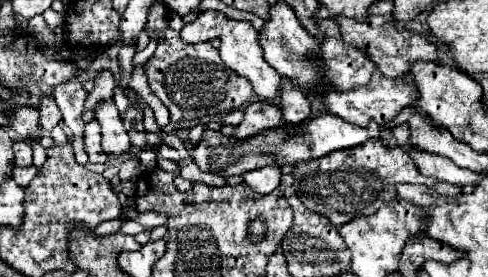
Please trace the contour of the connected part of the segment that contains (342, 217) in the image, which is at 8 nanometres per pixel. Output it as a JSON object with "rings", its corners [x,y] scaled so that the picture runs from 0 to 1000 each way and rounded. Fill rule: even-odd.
{"rings":[[[832,462],[832,491],[820,498],[816,527],[807,534],[791,527],[779,498],[758,498],[725,534],[684,542],[652,578],[611,585],[598,621],[607,643],[602,671],[611,686],[611,715],[623,729],[627,751],[672,780],[672,794],[684,816],[701,816],[725,794],[725,780],[758,780],[775,765],[775,751],[791,736],[791,722],[807,722],[811,664],[820,657],[869,664],[877,679],[898,686],[910,708],[934,708],[939,679],[930,679],[926,664],[865,635],[857,621],[857,606],[840,578],[840,534],[844,520],[836,513],[836,462]]]}

